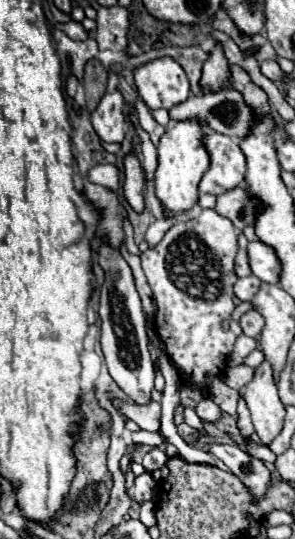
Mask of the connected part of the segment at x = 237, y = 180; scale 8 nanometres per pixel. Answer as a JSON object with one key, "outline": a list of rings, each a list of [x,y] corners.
{"outline":[[[214,131],[204,133],[202,143],[210,155],[210,167],[200,181],[200,191],[218,195],[242,185],[246,175],[246,157],[238,143],[232,137]]]}

